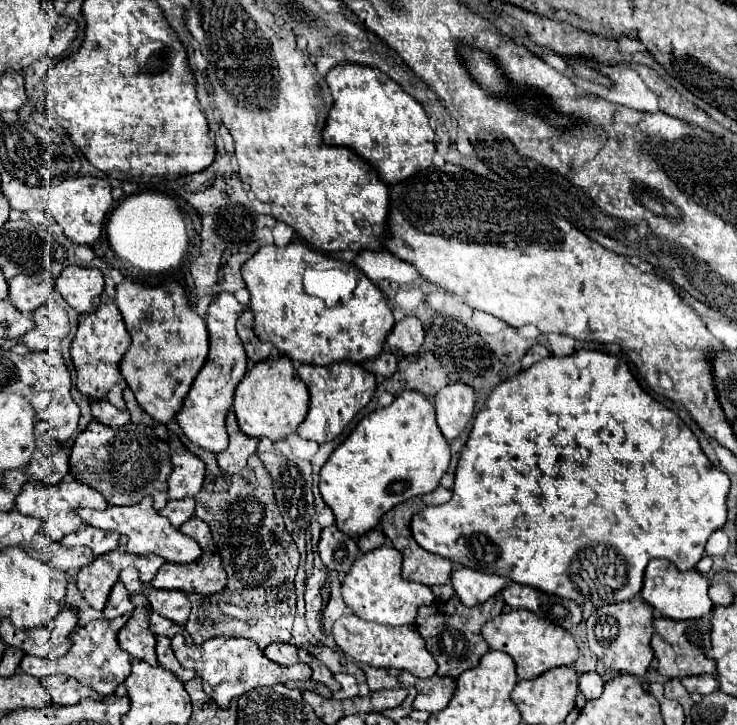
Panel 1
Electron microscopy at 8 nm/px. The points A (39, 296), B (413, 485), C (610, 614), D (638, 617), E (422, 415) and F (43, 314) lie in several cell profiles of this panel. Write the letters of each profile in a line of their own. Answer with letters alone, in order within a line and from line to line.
A
B E
C D
F

